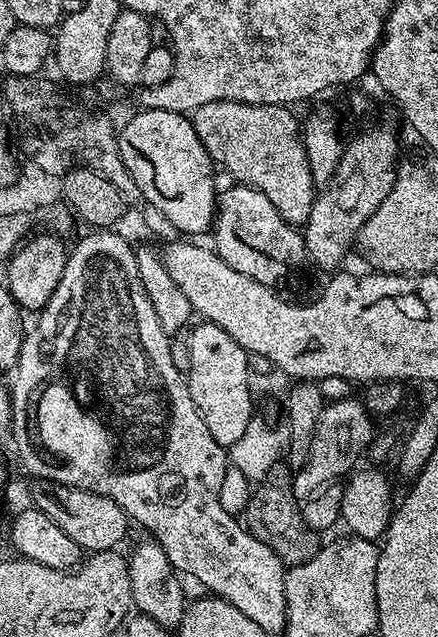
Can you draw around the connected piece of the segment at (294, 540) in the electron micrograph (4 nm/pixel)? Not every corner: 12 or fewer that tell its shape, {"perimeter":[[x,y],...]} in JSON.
{"perimeter":[[277,462],[246,503],[248,530],[290,567],[311,559],[319,536]]}

